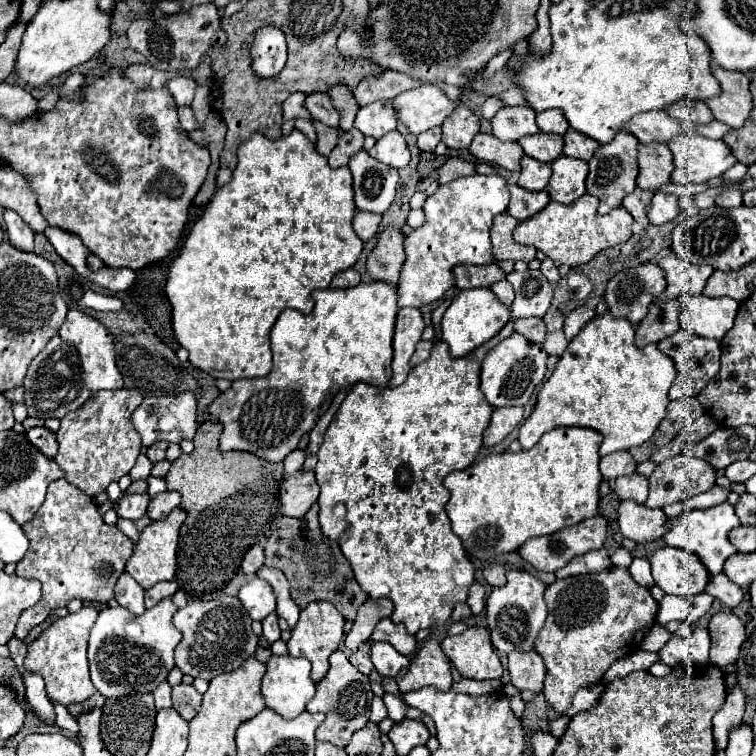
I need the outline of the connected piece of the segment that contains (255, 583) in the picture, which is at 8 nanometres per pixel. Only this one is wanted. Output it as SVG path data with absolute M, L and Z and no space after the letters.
M253 578L243 584L239 590L239 600L243 602L253 620L263 620L271 612L275 612L273 588L261 578Z

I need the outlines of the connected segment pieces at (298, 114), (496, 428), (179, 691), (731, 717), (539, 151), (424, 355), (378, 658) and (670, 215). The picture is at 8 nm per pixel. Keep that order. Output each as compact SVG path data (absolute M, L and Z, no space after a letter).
M291 94L283 102L283 116L285 116L285 120L291 120L291 118L313 120L311 112L305 108L305 98L307 98L307 94Z
M515 406L515 408L495 408L491 422L485 430L483 444L487 448L499 444L521 420L523 420L523 408L519 408L519 406Z
M177 684L173 686L173 708L185 718L187 722L195 718L201 706L201 694L195 690L193 684Z
M733 684L721 710L713 716L713 734L717 750L725 750L729 730L741 724L743 714L745 714L745 692L739 688L739 684Z
M537 132L533 136L523 136L519 140L519 144L527 156L541 160L541 162L553 162L563 154L563 150L561 150L563 138L557 134Z
M419 342L417 344L417 350L415 350L415 354L413 354L413 362L411 362L411 366L417 366L419 362L423 362L423 360L427 360L429 358L429 352L431 352L431 348L433 348L433 342Z
M373 642L371 644L371 662L381 676L397 676L397 672L409 666L409 658L395 652L387 642Z
M655 192L647 208L647 218L651 224L663 224L663 222L673 220L679 212L681 208L677 206L677 196Z

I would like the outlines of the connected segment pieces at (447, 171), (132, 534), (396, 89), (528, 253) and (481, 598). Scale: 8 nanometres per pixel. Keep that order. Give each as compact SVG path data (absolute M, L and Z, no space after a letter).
M449 158L441 168L439 168L439 184L447 184L455 178L461 176L471 176L475 174L475 164L461 160L461 158Z
M118 518L116 526L117 528L119 528L119 530L121 530L121 532L123 532L127 537L129 537L133 541L134 545L137 544L140 532L138 532L133 521Z
M385 70L381 78L369 78L367 84L361 82L361 86L355 90L355 100L361 106L375 102L375 100L389 100L389 98L395 98L397 94L401 94L405 90L419 88L423 84L427 84L427 82L415 80L415 78L405 76L401 72Z
M507 212L499 214L493 220L493 228L491 228L491 246L493 246L493 258L497 262L501 260L523 260L529 262L535 258L535 248L533 246L525 246L525 244L517 244L513 240L513 230L519 222L509 216Z
M475 581L470 587L467 603L469 604L473 615L478 615L484 610L486 604L485 589L479 582Z

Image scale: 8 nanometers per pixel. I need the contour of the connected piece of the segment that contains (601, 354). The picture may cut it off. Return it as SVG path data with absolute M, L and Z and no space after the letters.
M611 312L591 318L591 322L581 328L581 332L569 342L551 378L537 394L537 404L519 430L519 442L525 450L533 448L535 442L545 432L557 426L585 426L601 432L603 434L603 444L599 448L601 456L619 450L629 450L633 446L641 446L653 436L659 422L665 418L667 404L669 404L667 392L677 376L677 370L673 366L673 360L667 354L663 354L657 348L657 344L637 348L633 342L633 334L635 330L631 322L625 318L613 318Z

